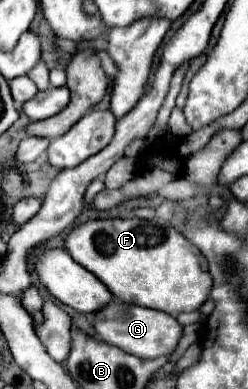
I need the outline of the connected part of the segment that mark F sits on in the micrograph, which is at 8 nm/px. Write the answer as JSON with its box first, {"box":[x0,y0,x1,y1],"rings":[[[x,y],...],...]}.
{"box":[65,218,211,316],"rings":[[[139,218],[87,220],[69,230],[69,234],[65,236],[65,250],[77,264],[95,274],[109,288],[115,300],[125,304],[157,308],[161,312],[177,316],[179,312],[197,310],[211,292],[211,274],[207,272],[207,262],[203,254],[181,232],[171,226],[159,226],[155,222],[145,222]]]}

